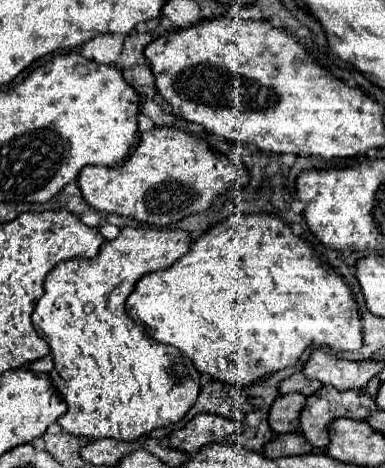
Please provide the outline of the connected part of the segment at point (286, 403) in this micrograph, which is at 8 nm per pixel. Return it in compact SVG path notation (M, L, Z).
M289 393L279 395L269 411L269 425L277 435L293 433L299 429L299 415L305 405L305 395Z

